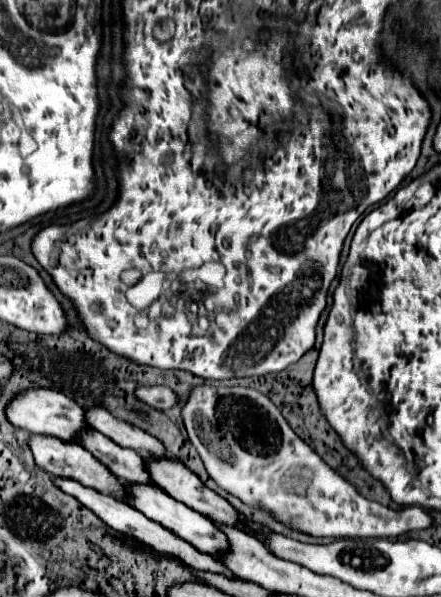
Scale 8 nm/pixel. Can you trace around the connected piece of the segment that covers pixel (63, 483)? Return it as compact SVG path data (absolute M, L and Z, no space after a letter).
M53 478L53 480L55 480L55 484L57 484L63 492L75 496L81 504L85 504L89 510L93 510L109 528L113 528L113 530L117 530L117 532L121 532L121 534L131 536L131 538L143 542L145 546L149 546L149 548L153 548L153 550L157 550L157 552L161 552L161 554L169 554L169 556L173 556L173 558L177 558L177 560L181 560L185 566L189 566L189 568L193 568L193 570L223 574L223 576L227 576L227 578L237 578L237 576L233 576L233 572L229 572L229 570L225 568L225 564L223 564L217 556L199 552L199 550L193 548L189 542L185 542L185 540L179 538L177 534L173 534L171 530L163 528L161 524L157 524L157 522L153 522L153 520L147 520L147 516L141 514L141 512L137 512L137 508L131 508L129 504L125 504L125 502L121 502L121 500L113 500L111 496L101 494L101 492L97 492L97 490L93 490L93 488L85 488L85 486L81 486L79 482L75 482L75 480L67 480L67 478Z

